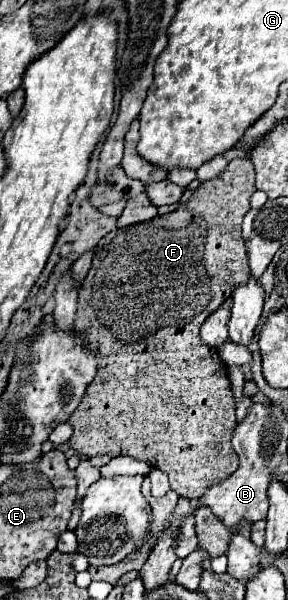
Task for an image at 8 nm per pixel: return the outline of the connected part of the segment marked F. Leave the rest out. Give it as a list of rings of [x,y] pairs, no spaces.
[[[233,158],[223,174],[219,174],[213,180],[201,182],[201,186],[193,192],[193,196],[187,202],[179,204],[177,210],[163,214],[163,216],[155,216],[149,222],[133,224],[127,228],[117,228],[117,230],[109,232],[107,236],[103,236],[103,240],[97,244],[95,256],[91,262],[91,270],[83,282],[81,290],[79,290],[77,316],[75,316],[75,324],[73,324],[73,328],[79,332],[79,336],[83,336],[85,352],[95,354],[95,358],[97,358],[97,374],[95,374],[93,382],[87,386],[77,410],[69,416],[69,424],[73,428],[73,436],[69,438],[69,446],[77,454],[87,456],[87,458],[93,458],[93,456],[111,456],[111,458],[129,456],[135,460],[149,462],[153,468],[167,472],[169,482],[171,482],[171,490],[175,490],[177,494],[187,496],[191,500],[199,500],[207,488],[219,484],[221,480],[229,478],[233,470],[237,470],[239,456],[233,452],[233,446],[231,446],[231,436],[233,436],[233,430],[237,426],[237,422],[235,422],[235,398],[231,392],[227,366],[217,356],[215,348],[201,344],[199,328],[205,322],[205,318],[209,318],[225,300],[231,298],[235,288],[245,286],[249,282],[251,272],[249,272],[249,264],[247,264],[245,244],[241,238],[241,222],[243,222],[243,216],[249,212],[249,198],[255,190],[257,188],[255,188],[253,162],[249,158]]]

